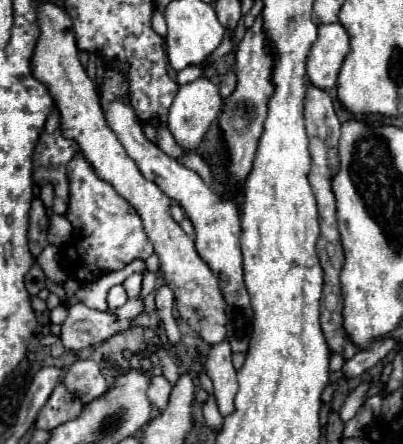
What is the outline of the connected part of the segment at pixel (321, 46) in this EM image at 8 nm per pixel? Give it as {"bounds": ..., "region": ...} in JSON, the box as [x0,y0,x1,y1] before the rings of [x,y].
{"bounds":[307,22,349,90],"region":[[[339,22],[321,24],[319,38],[313,44],[307,58],[307,76],[311,84],[321,90],[333,88],[347,52],[349,52],[349,36],[345,28]]]}

